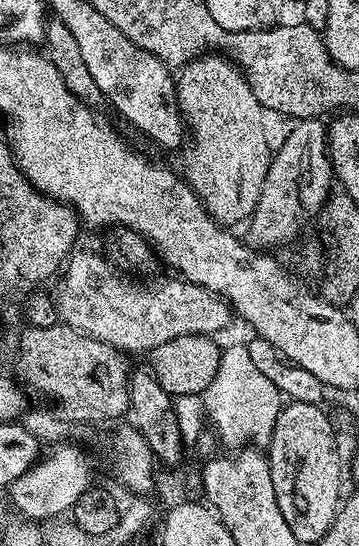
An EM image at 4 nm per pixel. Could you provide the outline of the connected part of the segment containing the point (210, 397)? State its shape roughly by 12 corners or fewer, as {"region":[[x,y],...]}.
{"region":[[246,344],[222,350],[204,416],[263,447],[284,400]]}

